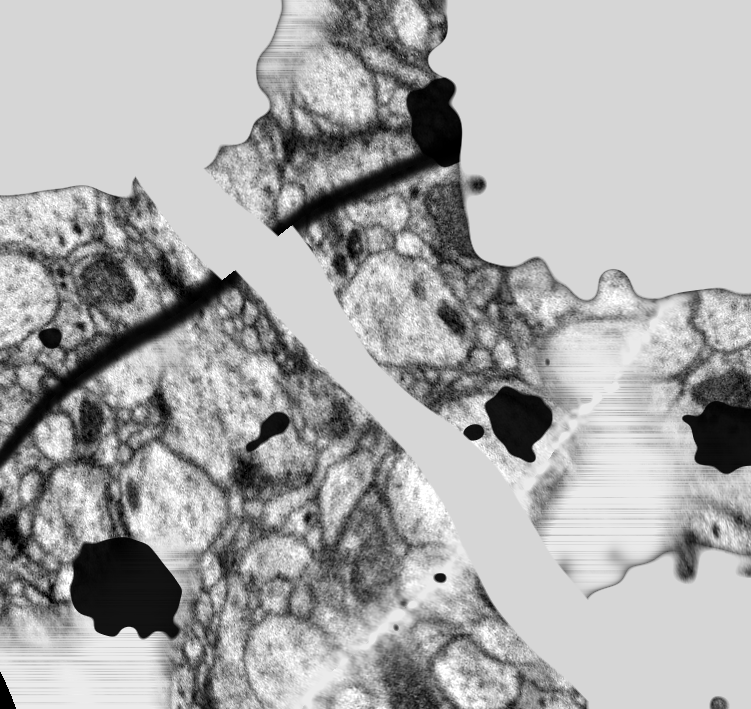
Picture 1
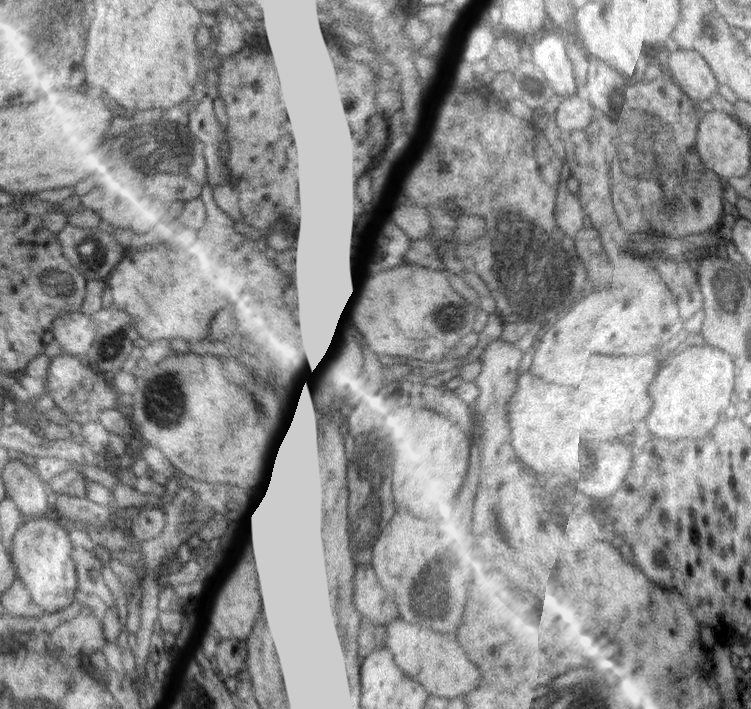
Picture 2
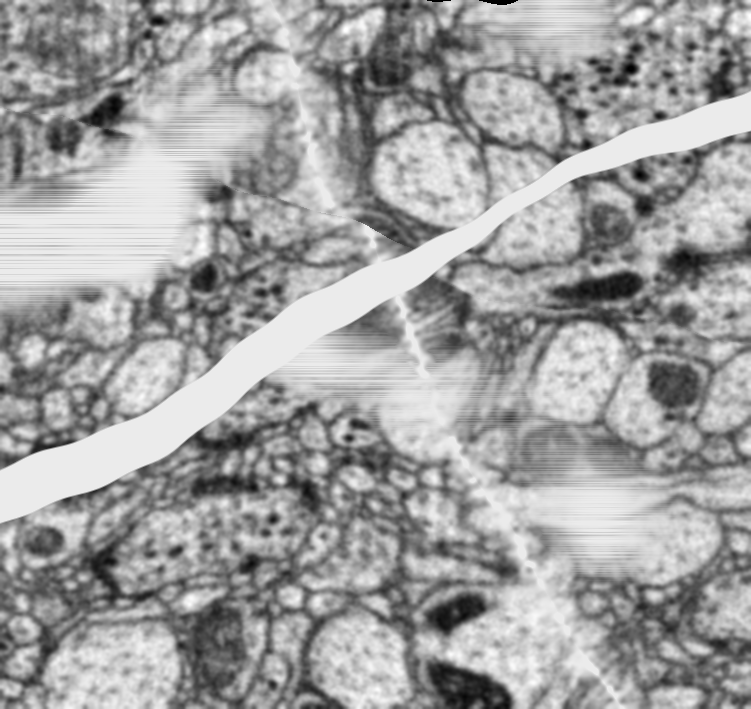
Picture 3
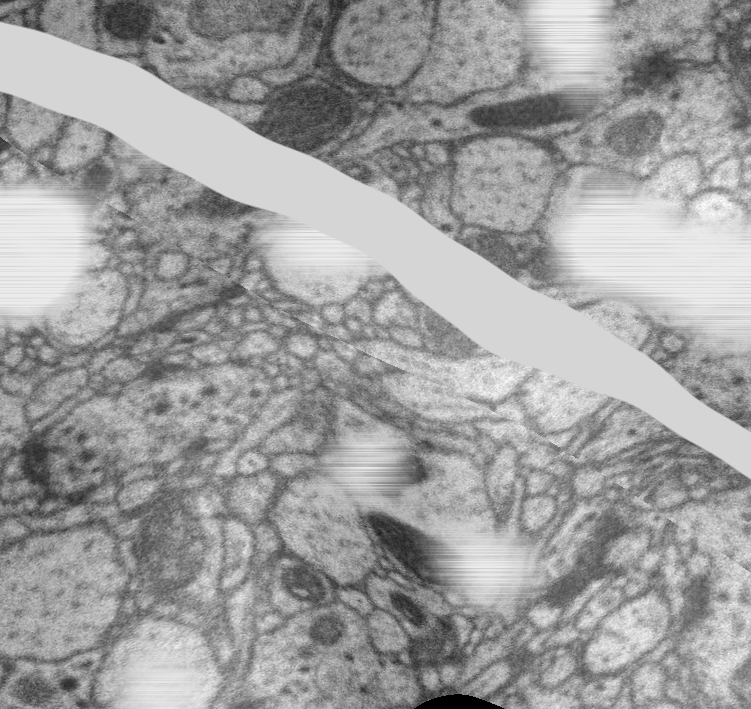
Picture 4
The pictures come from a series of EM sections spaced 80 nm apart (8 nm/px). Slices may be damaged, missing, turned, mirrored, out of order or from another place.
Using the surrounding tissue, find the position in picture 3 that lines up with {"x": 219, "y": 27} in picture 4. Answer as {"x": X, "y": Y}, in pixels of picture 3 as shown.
{"x": 269, "y": 176}

